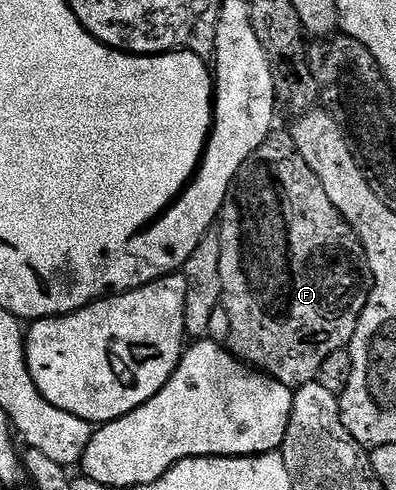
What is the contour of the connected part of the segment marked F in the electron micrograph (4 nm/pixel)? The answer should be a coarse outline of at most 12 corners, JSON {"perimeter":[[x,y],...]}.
{"perimeter":[[274,130],[218,217],[227,347],[293,390],[368,301],[356,232]]}

